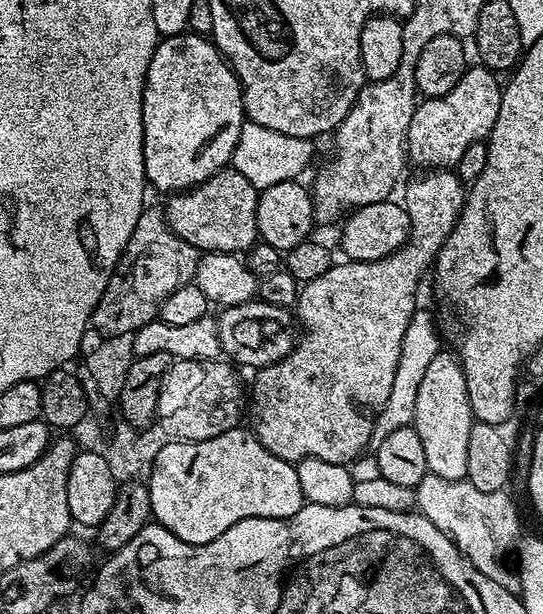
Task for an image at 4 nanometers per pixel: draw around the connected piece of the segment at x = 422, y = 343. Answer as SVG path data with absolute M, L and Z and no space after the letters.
M423 308L416 309L413 318L410 319L408 329L405 330L405 337L402 339L401 357L398 359L389 402L379 411L378 418L374 422L373 434L368 444L372 451L379 449L385 438L393 434L393 431L408 428L414 423L418 387L421 386L422 376L442 348L443 344L439 340L434 318Z

